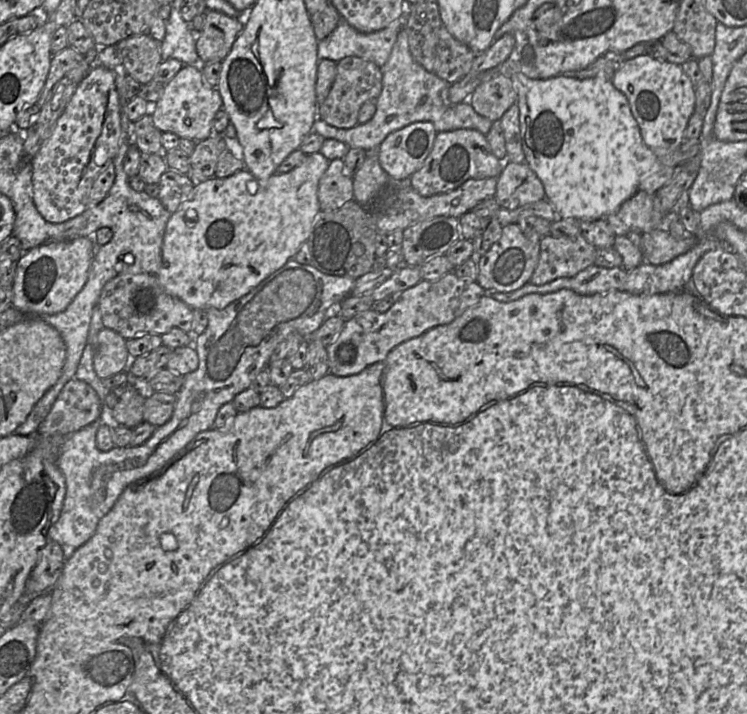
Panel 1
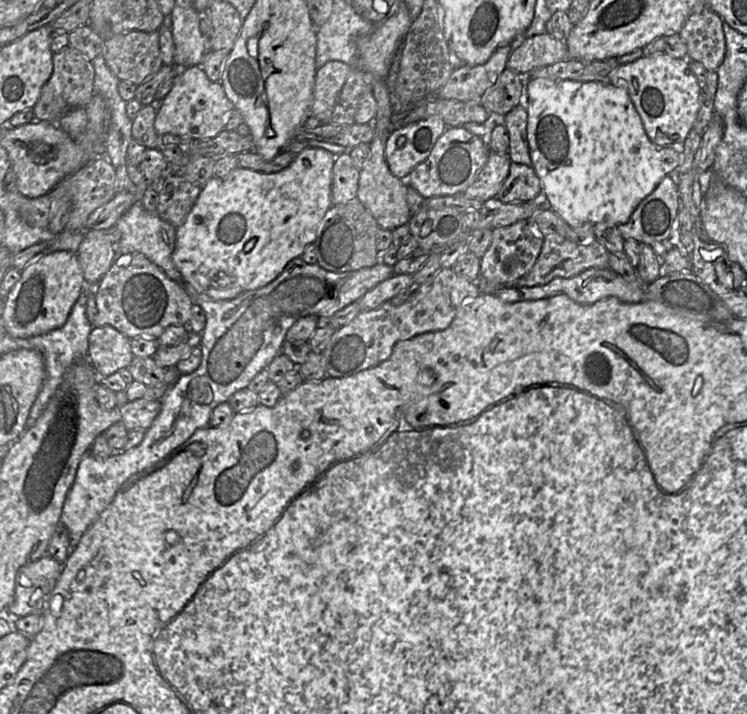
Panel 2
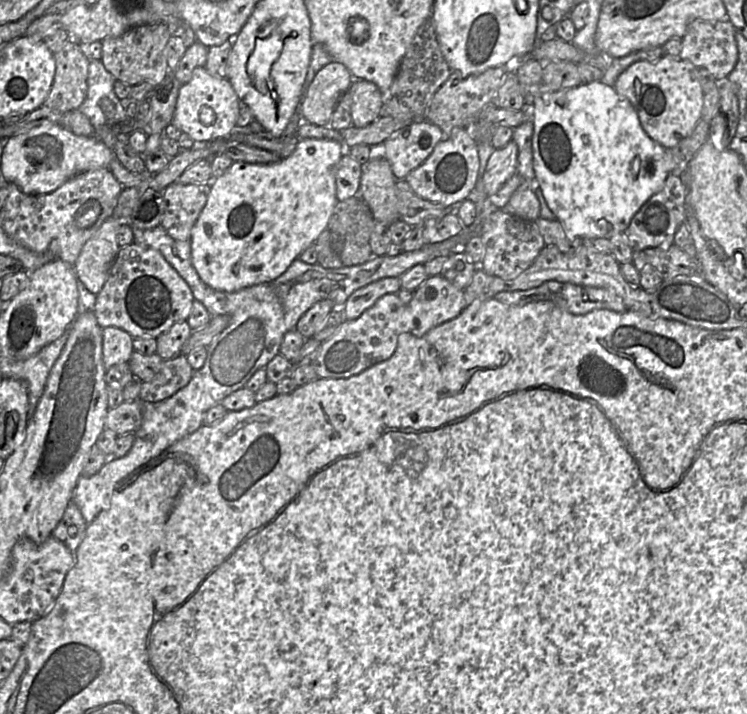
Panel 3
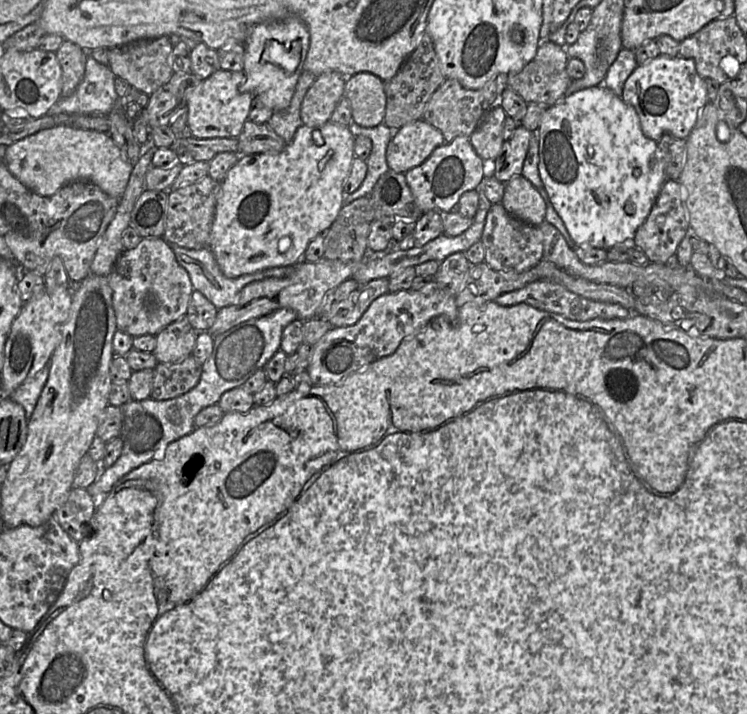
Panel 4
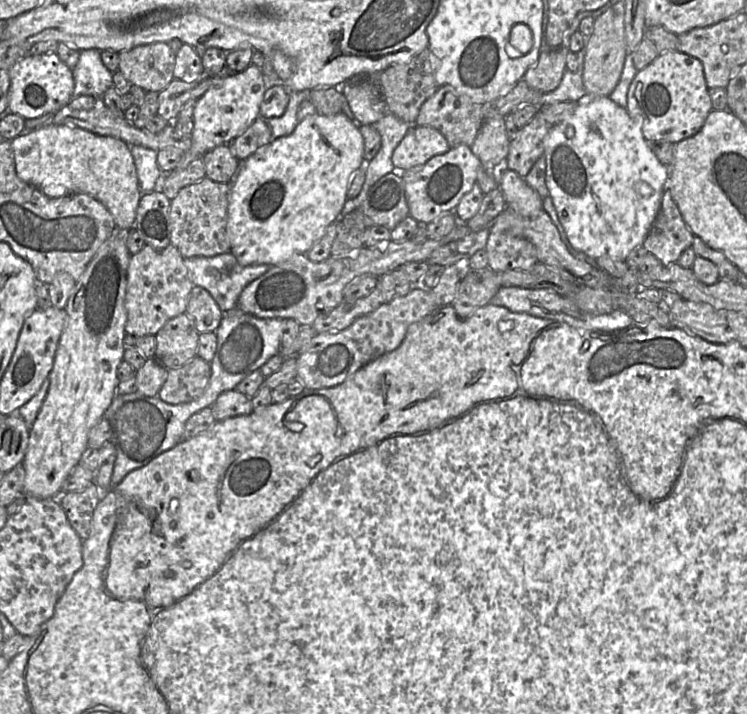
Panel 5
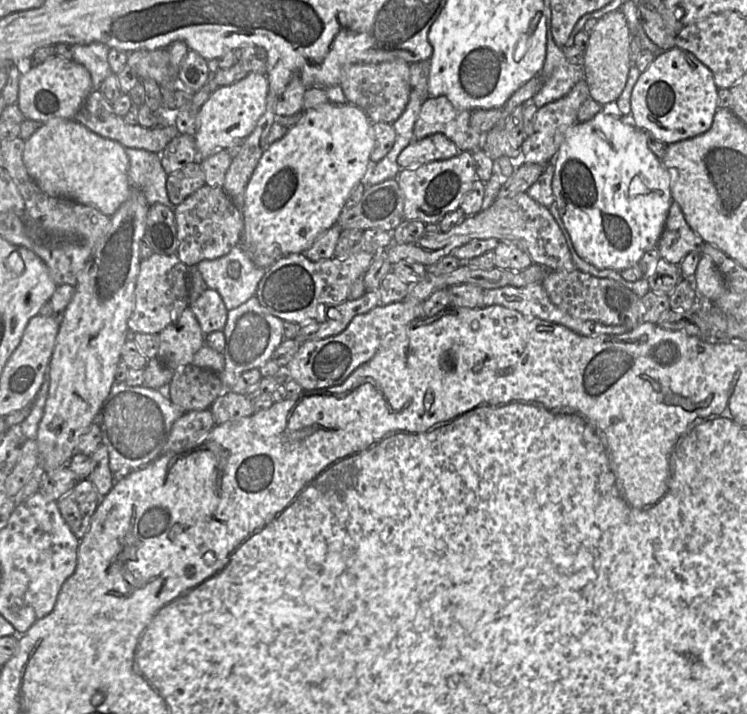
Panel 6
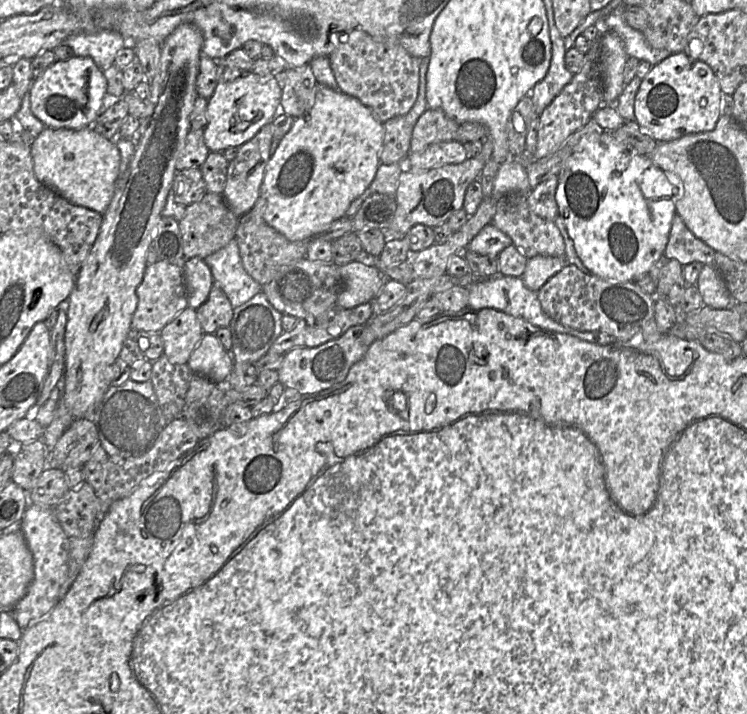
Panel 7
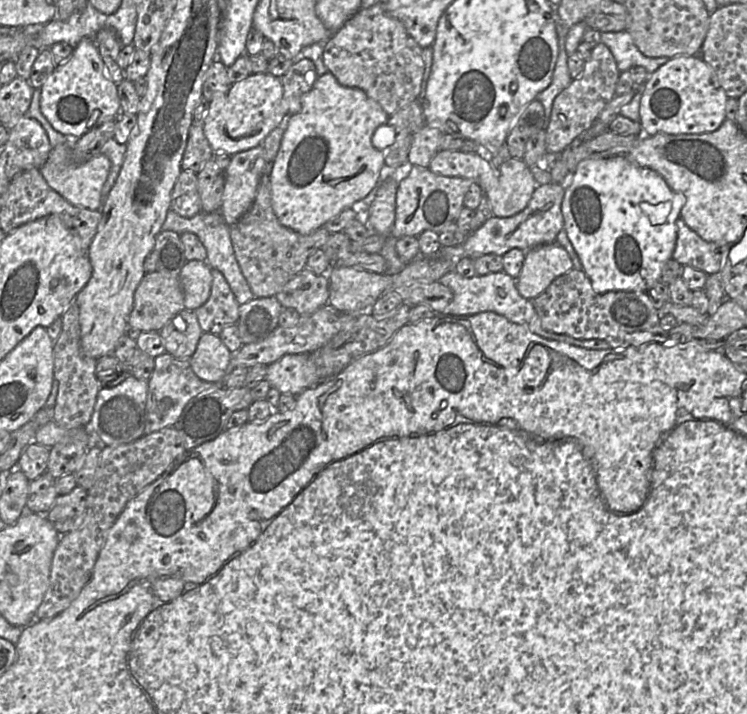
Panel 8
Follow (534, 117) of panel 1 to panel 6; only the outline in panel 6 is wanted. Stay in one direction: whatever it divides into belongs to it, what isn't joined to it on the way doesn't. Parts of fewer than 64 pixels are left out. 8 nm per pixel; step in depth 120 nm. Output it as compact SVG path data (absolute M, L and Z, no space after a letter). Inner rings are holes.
M604 109L591 120L576 123L567 130L564 141L553 162L555 170L552 180L552 190L555 203L563 224L571 238L574 249L580 258L598 269L615 270L619 273L626 268L637 265L645 252L656 248L672 202L671 173L648 147L646 132L634 126L631 121L621 116L615 116L611 114L608 109Z

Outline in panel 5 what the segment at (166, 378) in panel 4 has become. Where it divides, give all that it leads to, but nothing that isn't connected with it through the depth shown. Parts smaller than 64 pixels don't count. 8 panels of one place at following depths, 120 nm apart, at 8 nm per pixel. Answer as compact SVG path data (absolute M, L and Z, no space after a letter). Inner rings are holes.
M195 356L178 368L168 369L167 379L157 396L170 404L194 401L205 392L210 377L210 362Z

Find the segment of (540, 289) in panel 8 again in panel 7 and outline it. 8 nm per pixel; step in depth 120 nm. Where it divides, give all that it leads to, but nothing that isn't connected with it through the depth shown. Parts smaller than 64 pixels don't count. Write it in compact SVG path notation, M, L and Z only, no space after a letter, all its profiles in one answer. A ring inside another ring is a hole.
M538 255L528 259L521 279L528 289L538 292L566 264L565 258Z

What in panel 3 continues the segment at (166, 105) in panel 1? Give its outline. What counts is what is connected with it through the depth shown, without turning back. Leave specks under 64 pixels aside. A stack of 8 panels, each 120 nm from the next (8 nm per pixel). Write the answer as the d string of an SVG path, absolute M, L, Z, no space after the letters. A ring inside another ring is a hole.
M197 67L189 82L179 89L176 107L171 124L187 133L194 141L207 141L226 137L236 126L240 113L240 99L230 81L224 77L211 75L205 67ZM208 106L215 112L216 119L210 125L200 121L200 110Z

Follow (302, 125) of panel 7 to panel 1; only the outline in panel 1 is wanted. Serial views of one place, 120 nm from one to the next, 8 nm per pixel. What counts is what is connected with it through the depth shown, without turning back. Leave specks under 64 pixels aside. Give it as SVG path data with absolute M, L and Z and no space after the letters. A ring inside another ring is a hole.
M320 151L306 155L305 161L286 173L274 173L268 179L259 179L248 169L243 168L233 175L219 178L212 177L194 186L190 197L182 202L179 208L170 216L166 226L162 246L162 264L157 273L157 279L164 290L190 306L192 309L217 308L223 309L232 302L248 294L258 286L264 279L284 266L287 261L294 258L301 245L308 241L311 234L316 215L320 211L318 200L319 182L329 166L328 160Z

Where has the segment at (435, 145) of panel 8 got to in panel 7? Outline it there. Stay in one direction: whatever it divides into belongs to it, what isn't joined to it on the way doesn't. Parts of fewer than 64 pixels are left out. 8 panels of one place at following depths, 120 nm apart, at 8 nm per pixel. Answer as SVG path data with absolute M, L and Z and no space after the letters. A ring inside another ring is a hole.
M427 108L414 126L410 153L420 152L434 143L457 141L459 127L442 110Z

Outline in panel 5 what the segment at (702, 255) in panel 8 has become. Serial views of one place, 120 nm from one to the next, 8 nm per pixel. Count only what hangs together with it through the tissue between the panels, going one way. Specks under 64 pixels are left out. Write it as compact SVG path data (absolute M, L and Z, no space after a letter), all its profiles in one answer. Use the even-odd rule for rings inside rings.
M666 188L642 247L667 266L678 261L682 252L692 246L693 239L693 233L683 220L671 192Z

